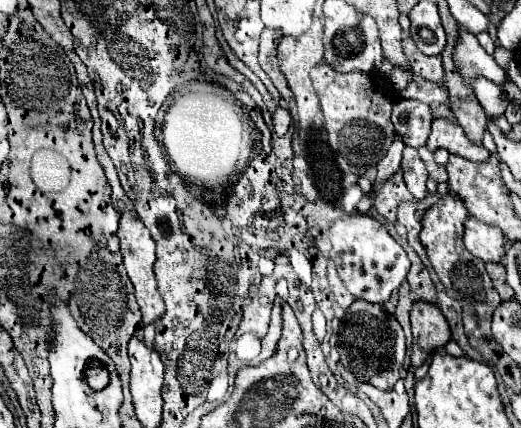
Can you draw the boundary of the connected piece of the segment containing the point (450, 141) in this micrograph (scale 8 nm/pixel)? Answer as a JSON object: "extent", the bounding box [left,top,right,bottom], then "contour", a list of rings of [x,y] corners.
{"extent":[428,119,490,161],"contour":[[[433,119],[431,124],[428,149],[446,149],[448,153],[456,153],[468,161],[486,161],[490,151],[484,145],[472,145],[464,133],[464,129],[450,119]]]}

